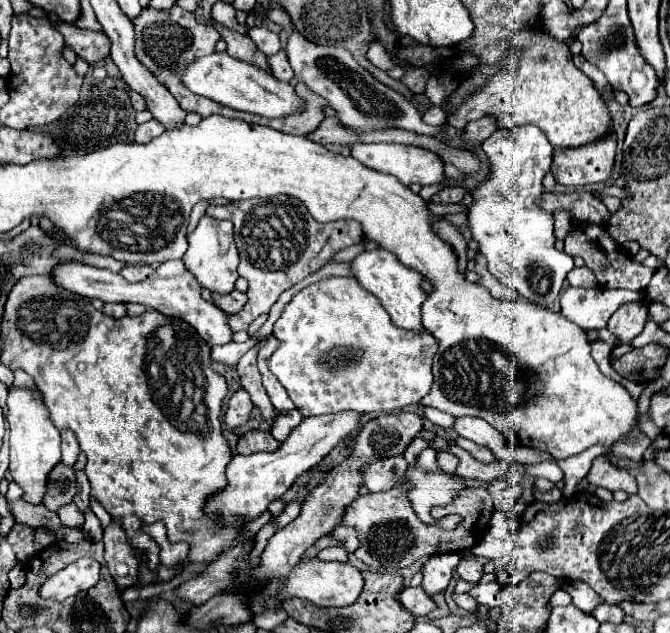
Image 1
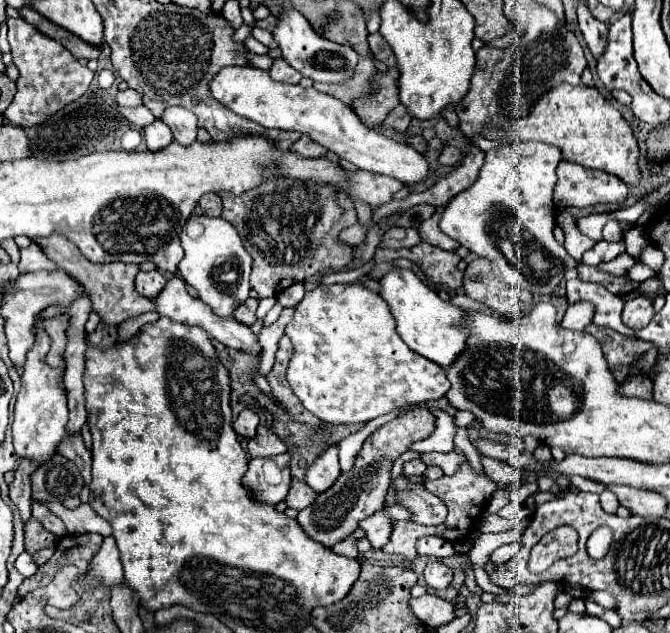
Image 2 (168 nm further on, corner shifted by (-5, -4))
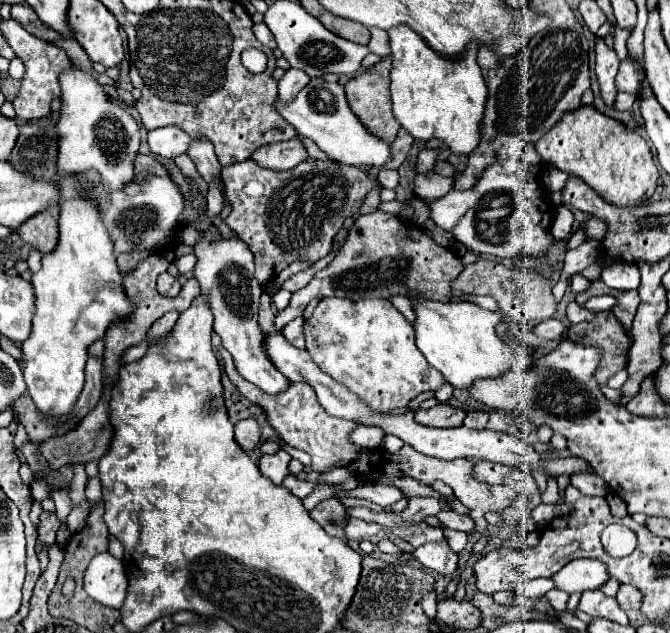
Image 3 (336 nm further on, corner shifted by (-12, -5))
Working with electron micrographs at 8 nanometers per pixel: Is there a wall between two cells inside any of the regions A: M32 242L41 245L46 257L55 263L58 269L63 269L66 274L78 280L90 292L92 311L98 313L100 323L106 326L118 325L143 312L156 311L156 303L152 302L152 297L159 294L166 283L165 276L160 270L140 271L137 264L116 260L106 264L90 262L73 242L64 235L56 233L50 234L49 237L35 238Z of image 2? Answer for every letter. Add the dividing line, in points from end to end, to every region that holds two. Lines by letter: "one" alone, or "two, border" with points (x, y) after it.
A: two, border (140, 271), (134, 278), (135, 288), (142, 295), (151, 299)

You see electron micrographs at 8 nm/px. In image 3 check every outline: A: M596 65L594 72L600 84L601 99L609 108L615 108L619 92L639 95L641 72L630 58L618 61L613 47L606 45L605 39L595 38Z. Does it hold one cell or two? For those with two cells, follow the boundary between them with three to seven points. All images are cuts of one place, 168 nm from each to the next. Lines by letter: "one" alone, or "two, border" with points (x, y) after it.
A: two, border (620, 63), (615, 76), (618, 92)

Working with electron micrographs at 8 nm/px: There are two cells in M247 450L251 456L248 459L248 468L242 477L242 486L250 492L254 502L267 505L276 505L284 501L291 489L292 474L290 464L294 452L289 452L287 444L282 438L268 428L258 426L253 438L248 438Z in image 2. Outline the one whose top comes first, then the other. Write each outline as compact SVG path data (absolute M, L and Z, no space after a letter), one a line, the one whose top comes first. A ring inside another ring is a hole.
M258 426L253 438L248 438L247 450L252 458L270 458L288 451L287 444L282 438L268 428Z
M285 452L270 458L248 459L248 468L242 477L242 486L250 492L254 502L276 505L284 501L291 489L290 464L294 452Z

